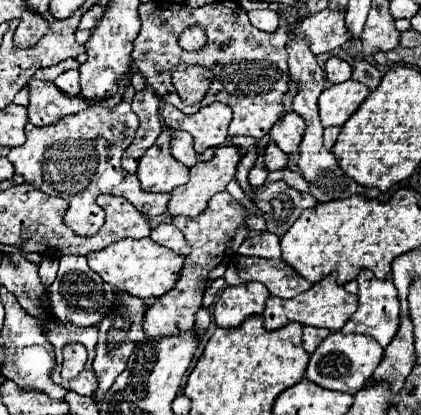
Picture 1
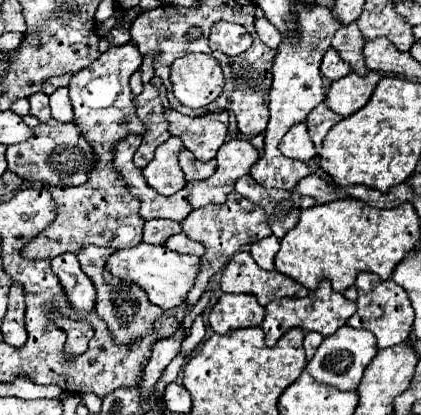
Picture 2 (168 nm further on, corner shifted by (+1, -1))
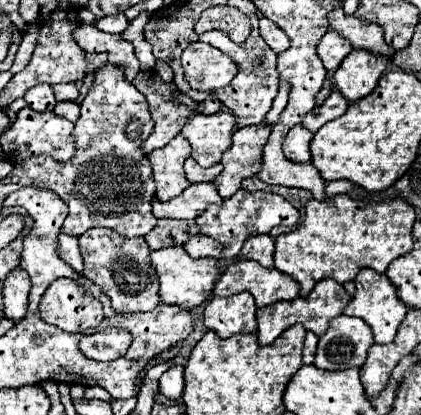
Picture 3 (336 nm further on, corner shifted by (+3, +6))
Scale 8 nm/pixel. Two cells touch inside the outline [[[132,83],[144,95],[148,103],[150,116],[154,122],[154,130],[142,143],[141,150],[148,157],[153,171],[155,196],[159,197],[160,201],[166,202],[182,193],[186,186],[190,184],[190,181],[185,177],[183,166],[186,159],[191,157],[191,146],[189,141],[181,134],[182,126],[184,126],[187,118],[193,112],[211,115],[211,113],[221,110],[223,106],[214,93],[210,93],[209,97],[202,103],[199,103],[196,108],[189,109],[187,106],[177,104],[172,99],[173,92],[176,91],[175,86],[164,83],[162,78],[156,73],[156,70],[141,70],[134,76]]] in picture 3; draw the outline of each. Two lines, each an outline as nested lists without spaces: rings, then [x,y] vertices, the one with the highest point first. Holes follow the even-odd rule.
[[[141,70],[134,76],[134,80],[132,80],[134,87],[144,95],[148,103],[148,108],[150,111],[150,116],[154,122],[154,130],[150,136],[142,143],[141,150],[144,154],[149,155],[154,151],[154,149],[159,149],[159,147],[164,147],[171,139],[174,139],[176,135],[181,134],[182,126],[187,121],[187,118],[190,117],[190,114],[193,112],[202,112],[207,115],[211,115],[211,113],[216,113],[216,111],[221,110],[223,108],[222,103],[215,96],[214,93],[210,93],[209,97],[199,103],[196,108],[189,109],[187,106],[181,106],[177,104],[173,99],[173,92],[176,91],[174,85],[167,85],[162,81],[162,78],[158,76],[156,70],[144,71]]]
[[[176,135],[169,143],[147,155],[153,171],[155,196],[166,202],[182,193],[190,181],[185,177],[184,163],[191,157],[189,141]]]

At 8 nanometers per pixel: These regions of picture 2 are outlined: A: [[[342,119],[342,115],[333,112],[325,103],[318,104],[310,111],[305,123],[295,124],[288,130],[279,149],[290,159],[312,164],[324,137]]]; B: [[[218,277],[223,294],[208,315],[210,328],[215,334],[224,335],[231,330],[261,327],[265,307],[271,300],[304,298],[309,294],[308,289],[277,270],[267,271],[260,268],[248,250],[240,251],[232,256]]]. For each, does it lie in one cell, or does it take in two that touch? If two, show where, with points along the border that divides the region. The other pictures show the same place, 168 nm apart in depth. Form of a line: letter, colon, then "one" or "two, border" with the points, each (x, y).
A: two, border (305, 122), (309, 137), (317, 149)
B: two, border (223, 293), (251, 293), (264, 307)

